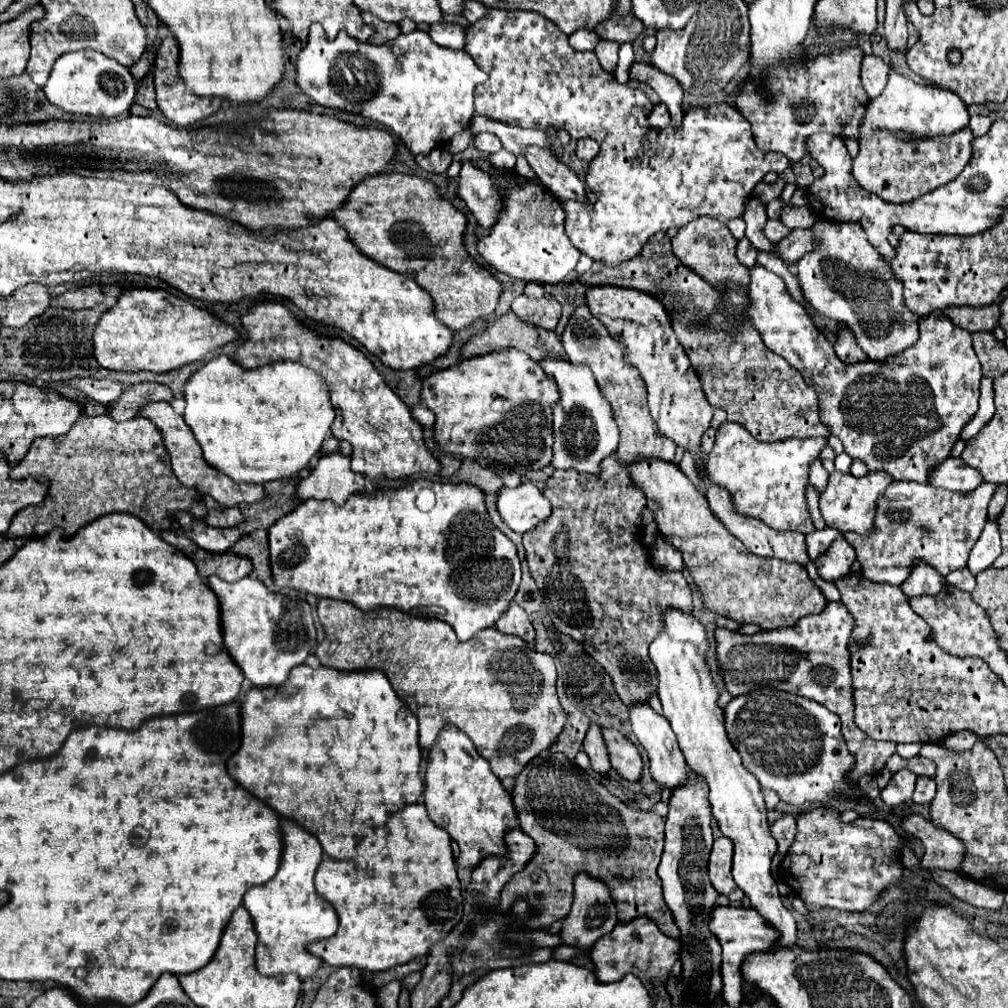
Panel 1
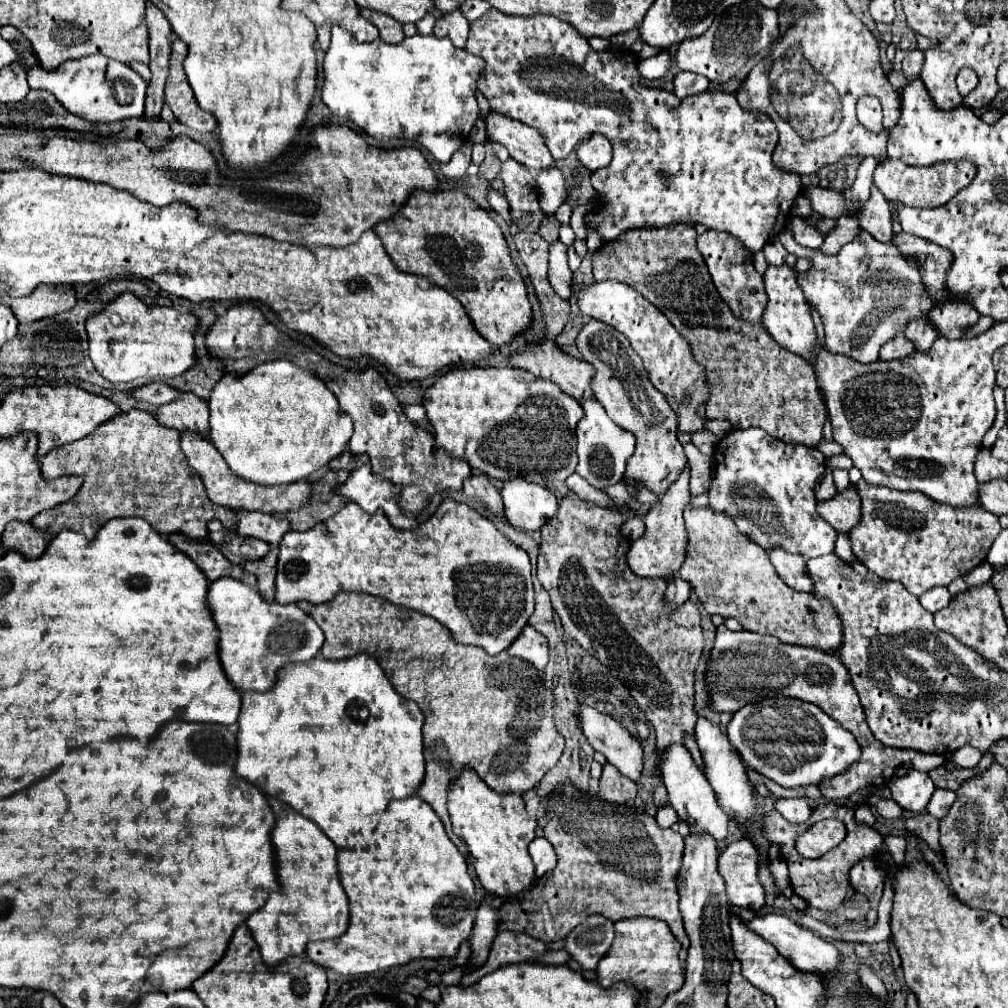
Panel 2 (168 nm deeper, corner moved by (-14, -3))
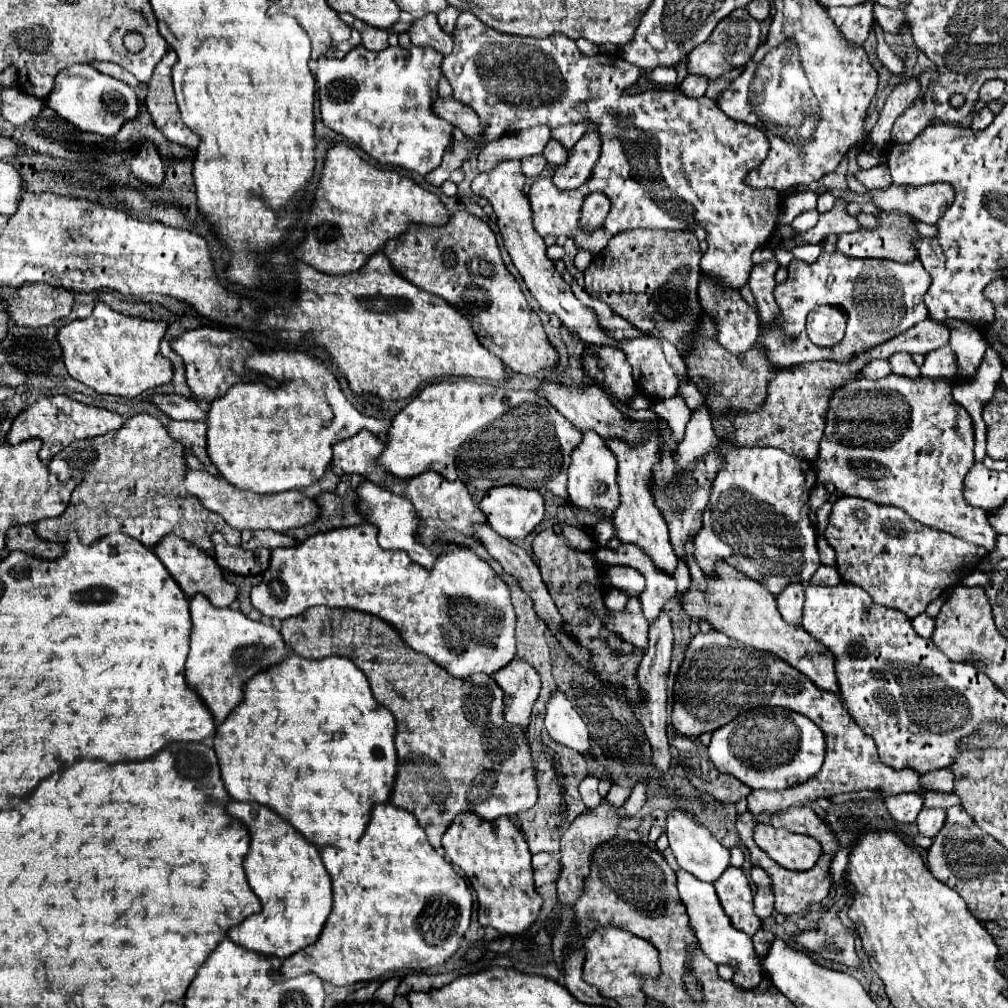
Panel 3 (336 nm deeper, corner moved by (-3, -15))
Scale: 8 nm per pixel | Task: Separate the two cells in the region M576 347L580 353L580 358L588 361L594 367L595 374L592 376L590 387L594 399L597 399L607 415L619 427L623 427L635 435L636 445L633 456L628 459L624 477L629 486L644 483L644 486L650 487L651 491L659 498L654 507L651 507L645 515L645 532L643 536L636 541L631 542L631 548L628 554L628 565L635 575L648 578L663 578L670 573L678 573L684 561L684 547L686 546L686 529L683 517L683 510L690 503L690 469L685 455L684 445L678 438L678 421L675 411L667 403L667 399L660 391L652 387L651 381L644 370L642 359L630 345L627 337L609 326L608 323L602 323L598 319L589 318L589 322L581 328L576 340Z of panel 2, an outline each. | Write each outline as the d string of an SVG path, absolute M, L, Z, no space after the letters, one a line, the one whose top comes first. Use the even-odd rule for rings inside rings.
M589 318L577 336L576 347L580 358L594 367L595 374L590 383L594 399L603 405L613 422L635 435L635 449L624 474L628 485L634 487L639 482L644 483L660 499L671 483L675 483L688 468L684 445L677 440L675 411L665 396L652 387L642 359L635 354L627 337L608 323Z
M684 469L682 475L671 483L654 507L645 515L645 532L636 541L631 542L628 565L635 575L648 578L663 578L670 573L678 573L684 561L686 529L683 510L690 503L690 469Z

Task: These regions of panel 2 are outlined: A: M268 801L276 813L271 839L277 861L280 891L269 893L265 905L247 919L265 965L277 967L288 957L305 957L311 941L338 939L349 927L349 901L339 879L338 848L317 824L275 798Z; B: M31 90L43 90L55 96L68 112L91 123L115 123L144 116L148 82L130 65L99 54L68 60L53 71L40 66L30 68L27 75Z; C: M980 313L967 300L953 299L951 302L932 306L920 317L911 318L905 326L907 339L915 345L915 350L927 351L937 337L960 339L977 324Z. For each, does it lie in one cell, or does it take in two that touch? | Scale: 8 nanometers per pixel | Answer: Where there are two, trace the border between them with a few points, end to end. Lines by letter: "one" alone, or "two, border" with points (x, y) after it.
A: one
B: one
C: two, border (928, 312), (930, 322), (940, 335)

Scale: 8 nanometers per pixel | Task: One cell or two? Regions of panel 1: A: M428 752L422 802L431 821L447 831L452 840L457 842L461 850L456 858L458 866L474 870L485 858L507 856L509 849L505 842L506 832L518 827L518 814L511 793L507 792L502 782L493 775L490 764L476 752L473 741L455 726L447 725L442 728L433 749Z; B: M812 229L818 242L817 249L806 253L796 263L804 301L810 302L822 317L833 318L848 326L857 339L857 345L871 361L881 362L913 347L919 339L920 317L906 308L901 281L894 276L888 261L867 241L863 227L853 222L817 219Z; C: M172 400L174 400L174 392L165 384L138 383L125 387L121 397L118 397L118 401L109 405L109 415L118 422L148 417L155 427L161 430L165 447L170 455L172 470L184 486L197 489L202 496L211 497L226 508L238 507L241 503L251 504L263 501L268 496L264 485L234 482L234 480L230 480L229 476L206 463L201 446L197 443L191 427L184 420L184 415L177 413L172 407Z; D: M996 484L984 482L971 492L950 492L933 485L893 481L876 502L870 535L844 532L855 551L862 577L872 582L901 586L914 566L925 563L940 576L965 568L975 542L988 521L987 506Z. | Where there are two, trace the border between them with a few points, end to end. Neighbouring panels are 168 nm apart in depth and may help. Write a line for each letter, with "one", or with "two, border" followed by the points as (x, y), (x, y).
A: one
B: one
C: two, border (171, 403), (167, 401), (152, 401), (140, 412), (142, 416)
D: one

